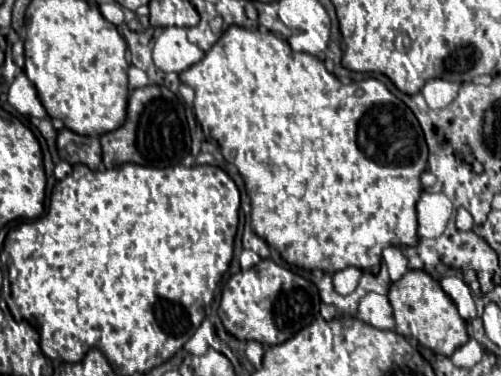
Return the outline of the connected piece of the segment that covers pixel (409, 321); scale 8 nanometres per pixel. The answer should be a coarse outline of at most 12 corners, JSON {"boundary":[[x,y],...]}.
{"boundary":[[425,271],[389,287],[397,333],[451,357],[467,321]]}

